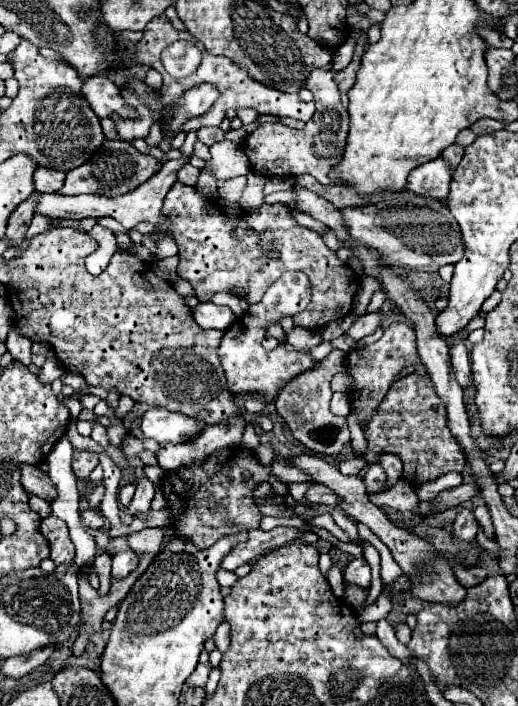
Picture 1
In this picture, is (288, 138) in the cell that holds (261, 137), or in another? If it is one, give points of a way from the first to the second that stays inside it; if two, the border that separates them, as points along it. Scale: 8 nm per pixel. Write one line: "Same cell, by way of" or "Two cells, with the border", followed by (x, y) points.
Same cell, by way of (274, 140)

